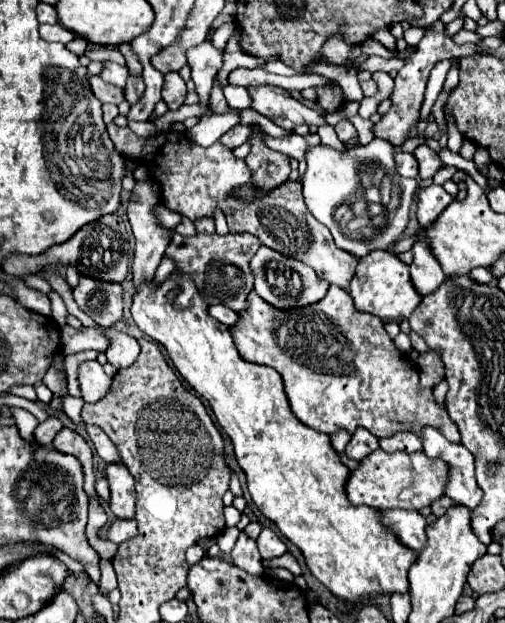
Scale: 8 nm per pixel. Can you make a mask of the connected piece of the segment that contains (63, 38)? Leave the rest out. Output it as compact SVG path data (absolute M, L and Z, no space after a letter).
M41 24L41 26L39 26L39 34L41 34L41 38L47 40L47 42L61 42L61 44L67 44L67 42L71 42L71 40L75 38L75 34L73 34L71 30L63 28L63 26L59 26L59 24L53 24L53 26Z

